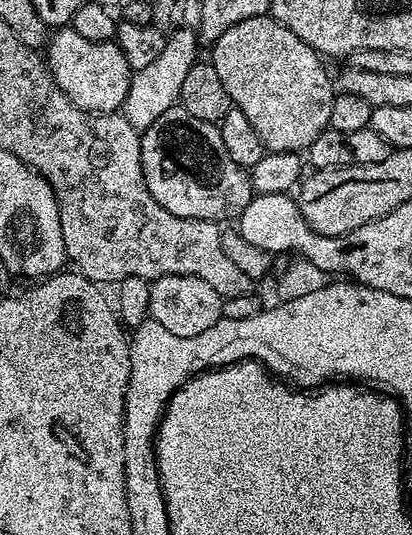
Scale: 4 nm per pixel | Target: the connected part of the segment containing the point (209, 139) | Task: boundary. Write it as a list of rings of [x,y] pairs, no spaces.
[[[180,106],[167,110],[140,133],[141,165],[151,198],[179,218],[222,222],[240,217],[254,198],[246,169],[240,168],[223,147],[221,129],[191,118]]]

